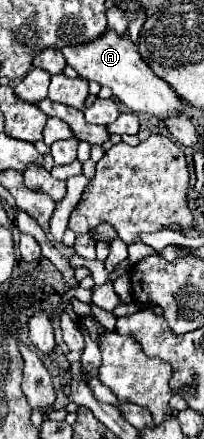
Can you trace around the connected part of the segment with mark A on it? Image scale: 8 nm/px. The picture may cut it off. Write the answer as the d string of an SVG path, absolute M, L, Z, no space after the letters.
M112 29L104 31L98 39L90 43L76 45L76 47L64 47L62 53L66 57L66 63L74 67L82 79L96 81L102 87L110 87L114 91L114 97L118 97L132 111L146 111L146 113L156 115L158 119L164 119L170 113L186 107L182 99L174 95L174 89L170 89L166 81L158 79L154 71L150 71L150 67L142 61L138 53L138 45L132 43L128 37L118 35Z

